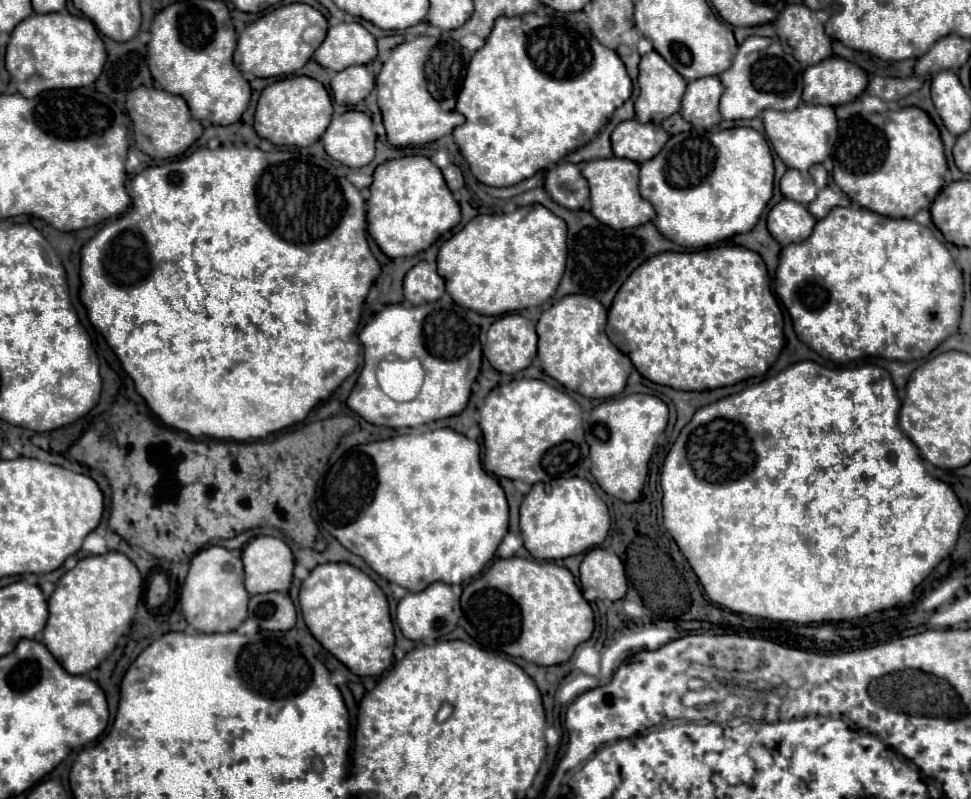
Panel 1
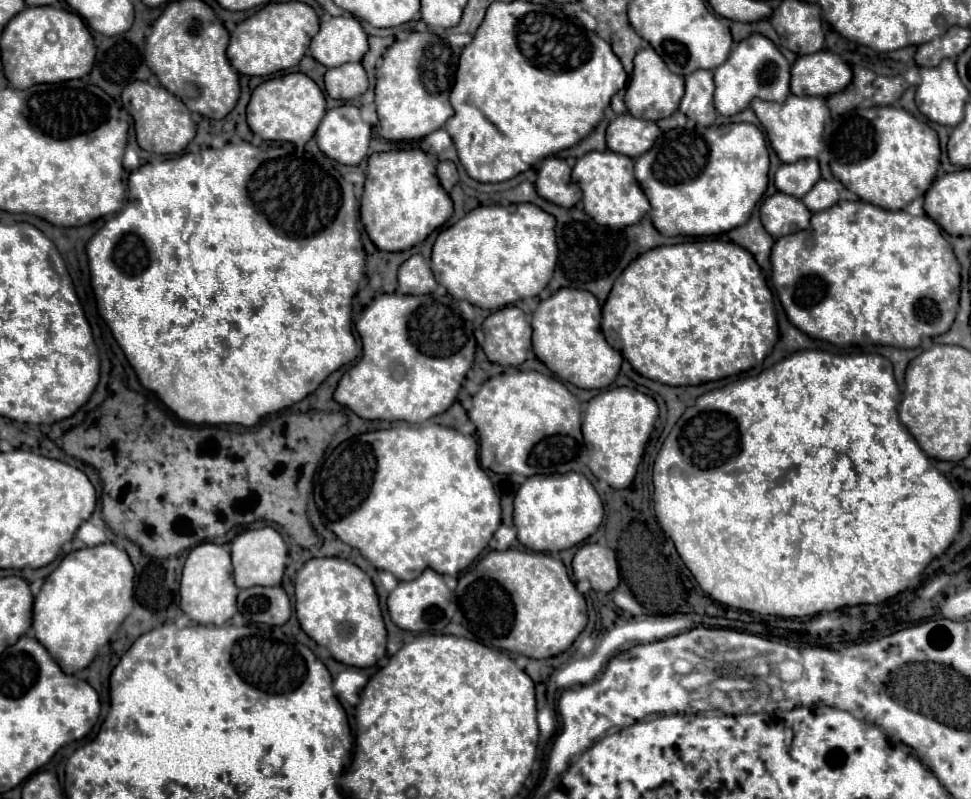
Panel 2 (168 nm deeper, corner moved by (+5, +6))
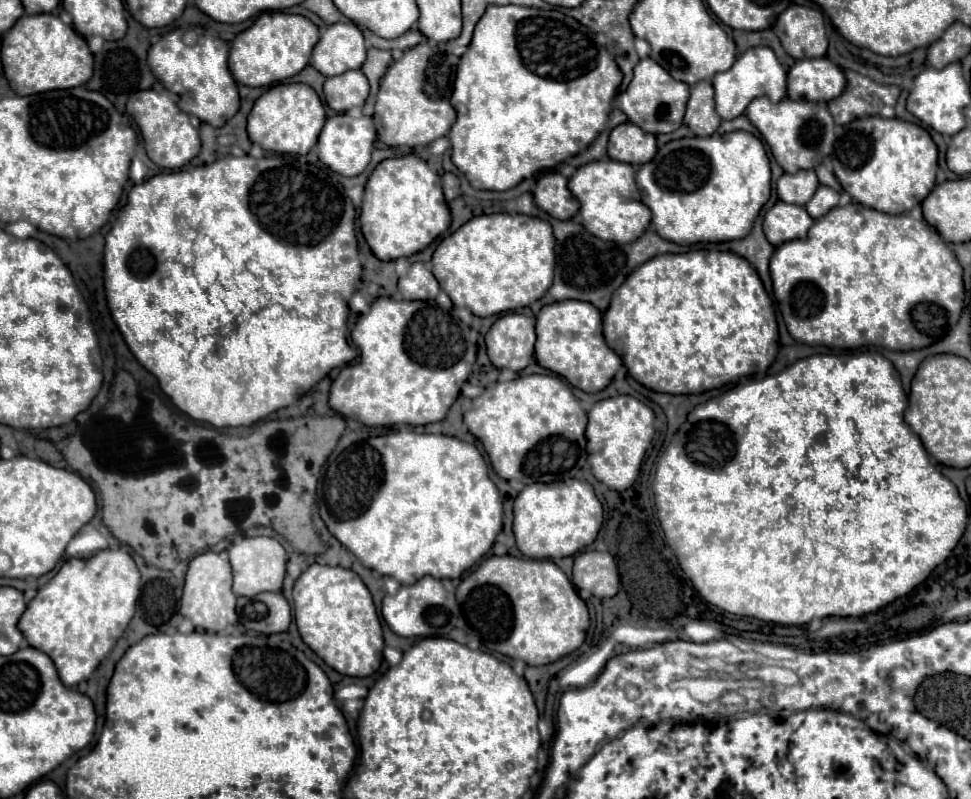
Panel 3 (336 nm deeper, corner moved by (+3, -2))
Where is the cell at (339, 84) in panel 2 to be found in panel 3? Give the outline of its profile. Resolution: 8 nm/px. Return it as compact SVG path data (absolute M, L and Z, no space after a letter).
M346 71L336 77L328 77L324 83L324 99L330 109L346 113L352 107L362 107L368 97L368 81L362 71Z

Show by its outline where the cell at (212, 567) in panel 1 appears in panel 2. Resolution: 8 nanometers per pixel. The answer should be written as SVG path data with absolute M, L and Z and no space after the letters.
M200 543L196 545L182 571L180 581L180 609L200 625L224 625L236 613L236 597L238 589L232 581L232 559L230 553L216 543Z

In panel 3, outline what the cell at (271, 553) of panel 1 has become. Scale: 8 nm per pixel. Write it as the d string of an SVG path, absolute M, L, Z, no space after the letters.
M240 534L228 549L228 559L232 565L232 575L234 575L232 591L238 597L240 595L254 597L264 591L280 591L282 589L282 579L286 573L288 555L276 539L266 536L246 537Z

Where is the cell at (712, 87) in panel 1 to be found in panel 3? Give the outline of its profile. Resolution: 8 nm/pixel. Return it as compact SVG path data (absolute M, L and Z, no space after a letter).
M700 81L692 87L692 95L686 107L686 117L684 123L694 131L698 137L708 137L712 135L718 125L720 117L714 109L714 87L710 81Z

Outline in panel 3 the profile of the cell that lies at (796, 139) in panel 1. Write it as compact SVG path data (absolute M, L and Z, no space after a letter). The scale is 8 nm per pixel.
M758 97L746 107L746 117L760 131L760 135L768 143L774 159L786 173L814 169L826 157L828 149L836 141L834 119L832 119L826 103L792 101L788 97L778 103L772 103L768 97Z

